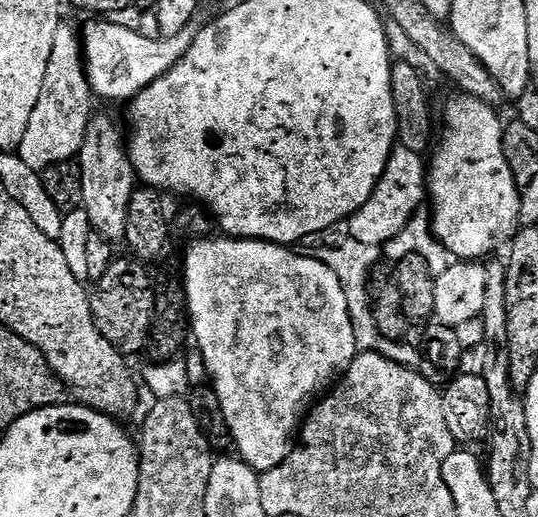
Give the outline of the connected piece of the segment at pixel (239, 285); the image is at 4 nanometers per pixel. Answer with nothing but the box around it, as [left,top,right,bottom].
[180,235,360,475]

